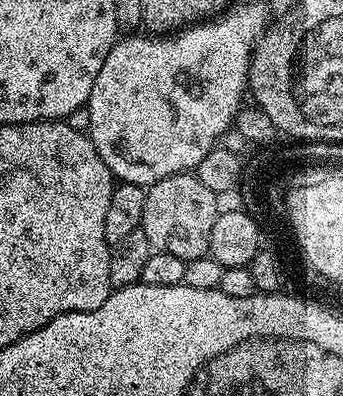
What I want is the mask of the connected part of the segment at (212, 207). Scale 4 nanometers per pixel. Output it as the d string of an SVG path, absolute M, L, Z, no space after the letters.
M191 172L165 176L146 187L145 216L141 229L149 240L152 251L169 252L192 262L208 257L213 236L213 224L221 213L220 199Z

